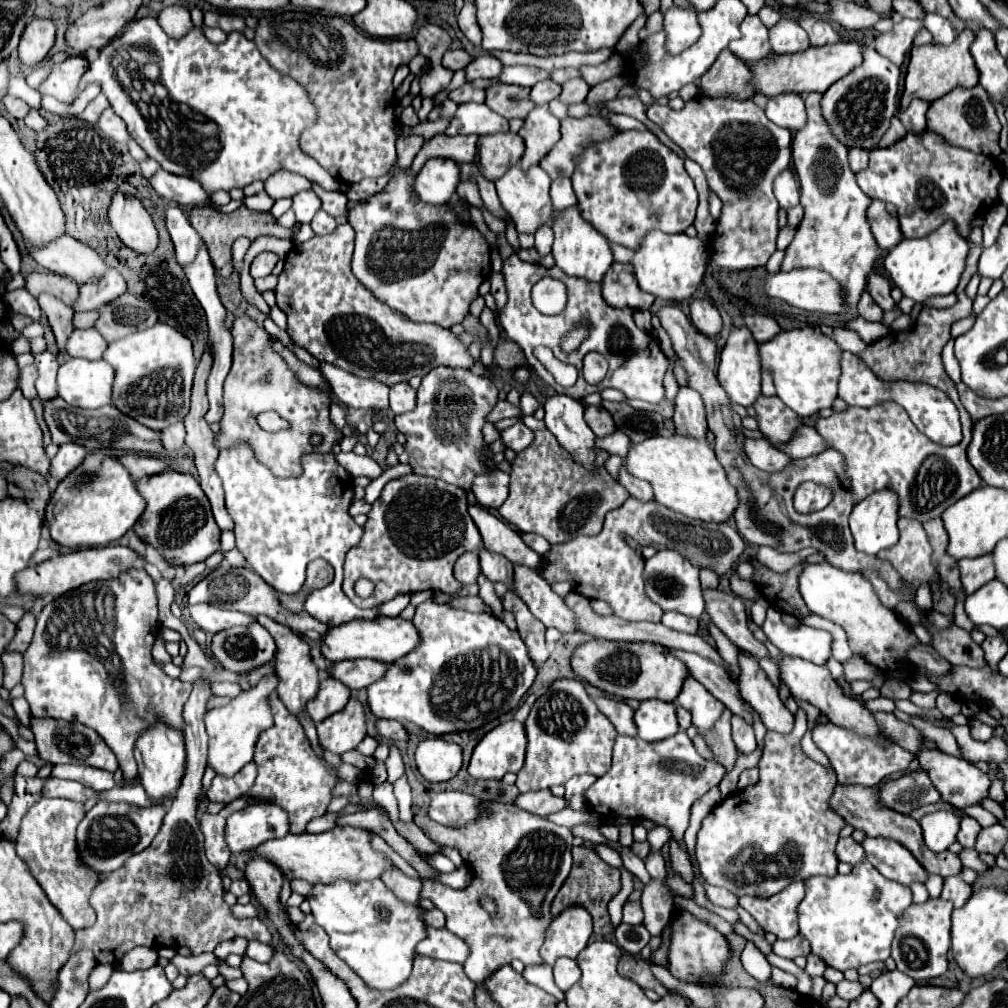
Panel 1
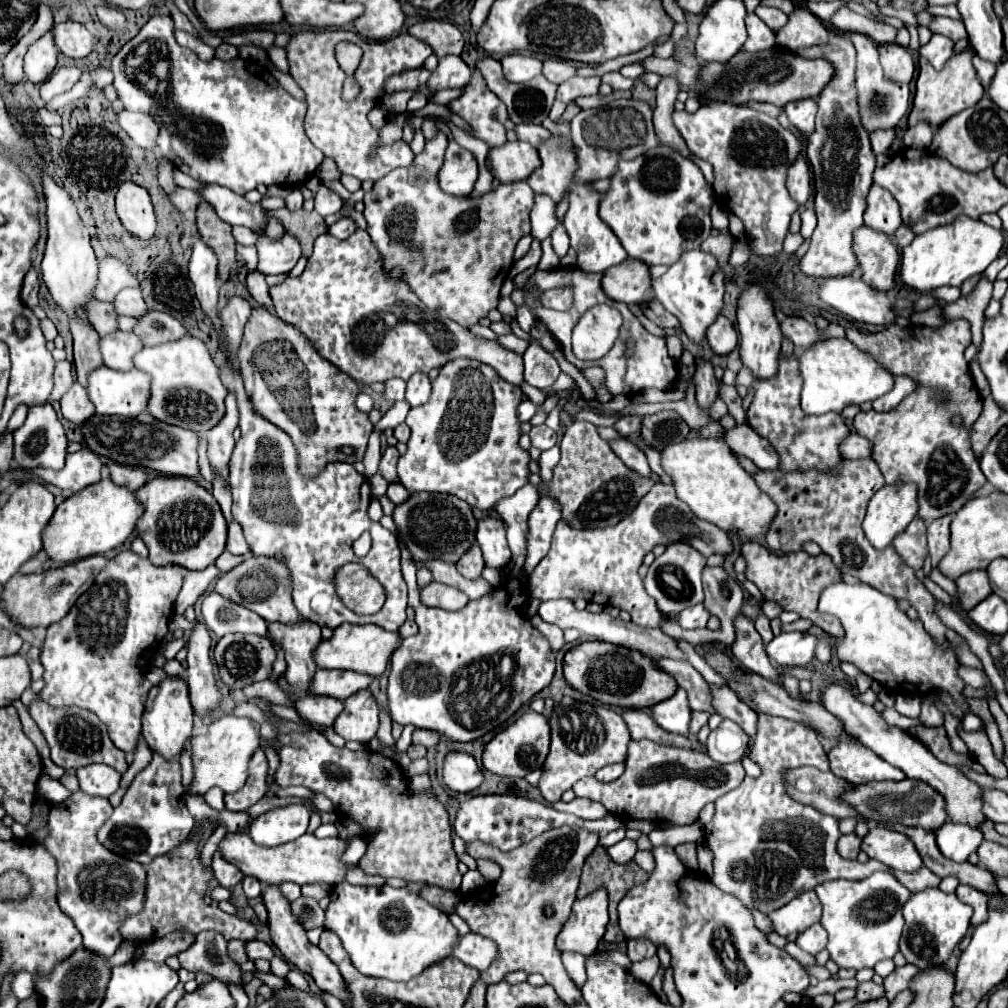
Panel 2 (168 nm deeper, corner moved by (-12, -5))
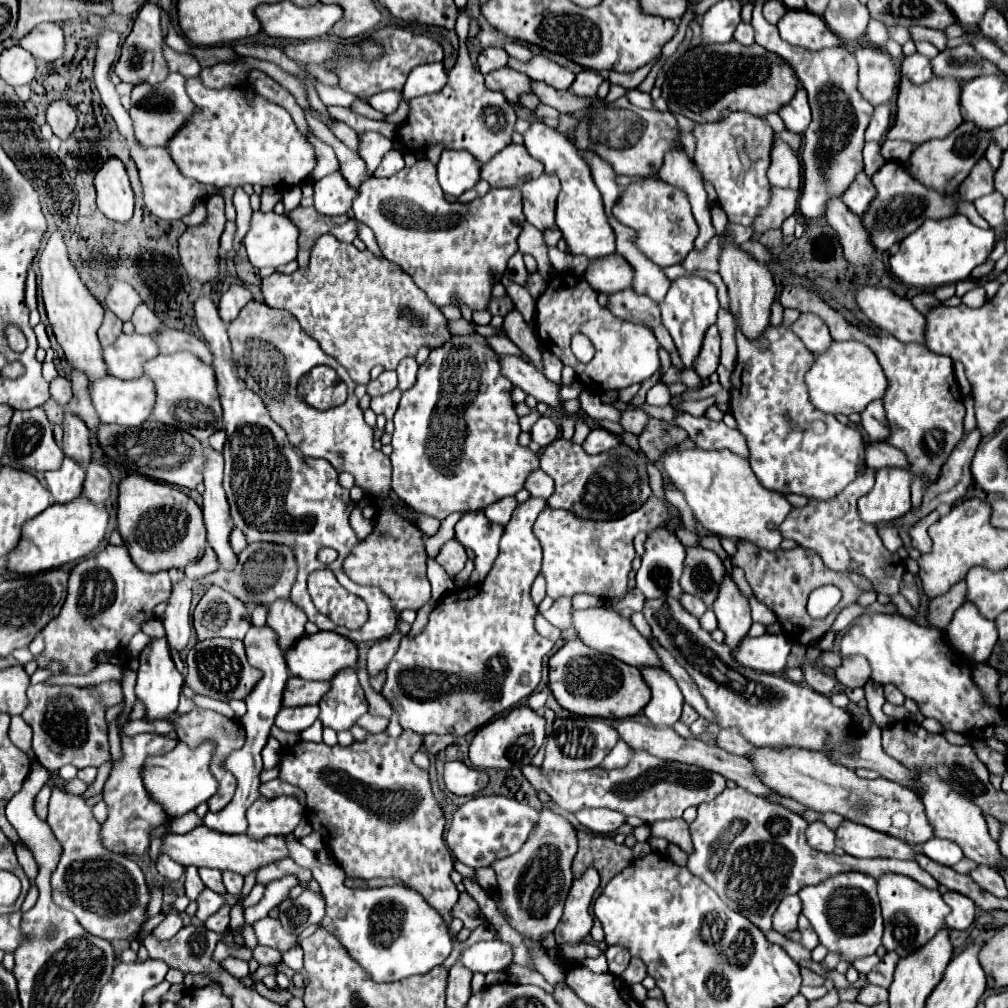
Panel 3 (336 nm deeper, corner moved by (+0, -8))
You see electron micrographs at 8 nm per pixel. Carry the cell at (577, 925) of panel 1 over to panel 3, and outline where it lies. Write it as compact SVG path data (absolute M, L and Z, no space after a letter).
M588 869L580 879L574 879L566 899L562 921L554 933L558 947L564 943L576 945L590 935L590 929L592 929L590 903L598 885L600 885L600 879L596 869Z

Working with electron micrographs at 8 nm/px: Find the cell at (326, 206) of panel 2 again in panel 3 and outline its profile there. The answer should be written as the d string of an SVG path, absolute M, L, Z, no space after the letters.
M332 173L314 183L314 207L322 215L344 215L352 207L356 189L340 173Z

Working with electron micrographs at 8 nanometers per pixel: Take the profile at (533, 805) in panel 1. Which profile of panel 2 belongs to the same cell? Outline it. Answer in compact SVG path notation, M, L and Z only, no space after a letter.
M574 798L572 802L554 802L552 806L560 812L570 812L582 820L600 820L610 814L608 810L604 810L604 806L600 806L600 802L592 802L584 798Z

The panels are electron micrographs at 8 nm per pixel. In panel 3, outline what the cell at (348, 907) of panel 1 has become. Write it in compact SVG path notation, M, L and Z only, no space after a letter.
M296 843L292 845L292 859L300 865L312 871L312 877L320 883L322 897L326 901L326 917L322 919L322 927L330 929L330 933L336 933L344 949L350 953L350 957L376 981L376 983L394 983L412 975L424 975L436 965L442 965L446 957L452 951L452 937L446 929L446 923L442 915L430 907L420 893L408 887L380 887L380 889L350 889L346 887L345 873L340 865L320 865L316 863L316 857L310 849Z

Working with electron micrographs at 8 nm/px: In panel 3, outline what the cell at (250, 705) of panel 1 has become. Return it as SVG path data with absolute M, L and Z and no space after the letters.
M180 741L168 755L148 759L148 765L144 769L144 785L148 787L148 793L152 793L152 797L156 797L156 801L164 805L164 809L168 809L170 817L180 817L216 795L218 781L210 773L214 751L214 741L202 741L198 747L188 747Z

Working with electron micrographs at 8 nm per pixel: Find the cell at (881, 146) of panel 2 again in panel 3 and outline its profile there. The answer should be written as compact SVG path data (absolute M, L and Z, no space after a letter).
M884 103L874 109L872 121L866 129L866 141L882 141L888 127L890 127L890 105Z

